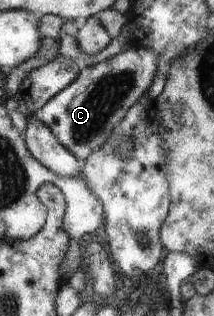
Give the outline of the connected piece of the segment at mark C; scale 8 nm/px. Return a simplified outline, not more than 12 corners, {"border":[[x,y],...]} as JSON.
{"border":[[160,58],[87,66],[35,115],[82,162],[149,91]]}

